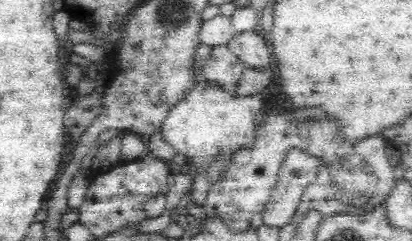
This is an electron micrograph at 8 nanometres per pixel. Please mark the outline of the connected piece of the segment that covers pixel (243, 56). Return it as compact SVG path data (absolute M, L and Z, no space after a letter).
M259 28L236 34L228 43L228 49L245 63L246 68L262 71L269 68L272 54L268 51L265 34Z

